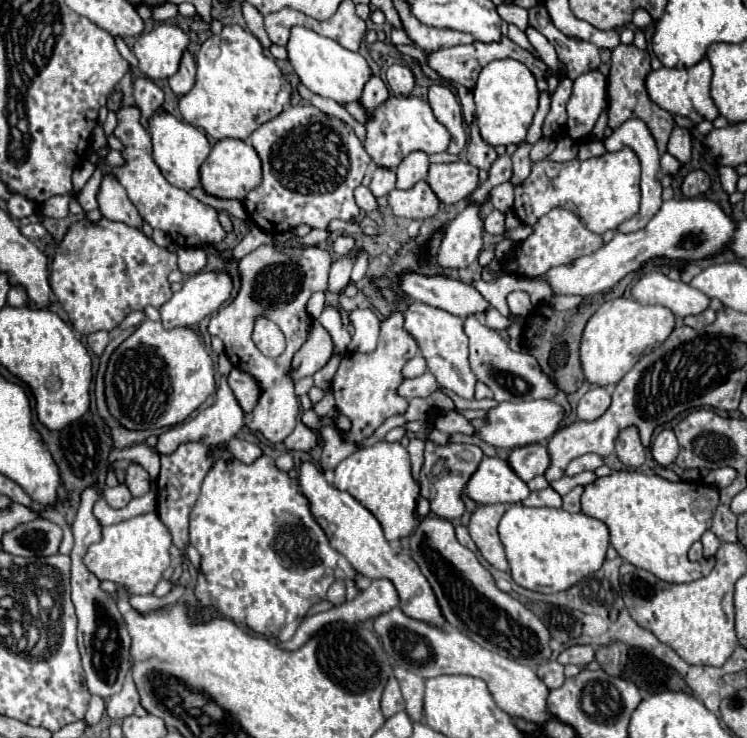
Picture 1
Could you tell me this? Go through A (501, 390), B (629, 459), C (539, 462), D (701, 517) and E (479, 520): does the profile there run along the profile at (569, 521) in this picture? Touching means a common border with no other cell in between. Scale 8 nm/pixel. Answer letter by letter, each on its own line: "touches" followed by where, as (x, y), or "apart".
A: apart
B: apart
C: apart
D: touches (600, 521)
E: touches (501, 541)

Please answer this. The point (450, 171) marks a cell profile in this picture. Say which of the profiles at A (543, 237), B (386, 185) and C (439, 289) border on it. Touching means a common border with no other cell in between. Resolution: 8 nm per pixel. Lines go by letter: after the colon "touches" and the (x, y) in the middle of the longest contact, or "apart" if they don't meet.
A: apart
B: apart
C: apart

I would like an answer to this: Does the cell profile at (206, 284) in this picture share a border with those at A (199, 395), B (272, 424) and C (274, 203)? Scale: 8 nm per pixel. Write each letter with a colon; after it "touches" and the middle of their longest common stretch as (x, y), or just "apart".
A: touches (166, 327)
B: touches (216, 310)
C: apart

